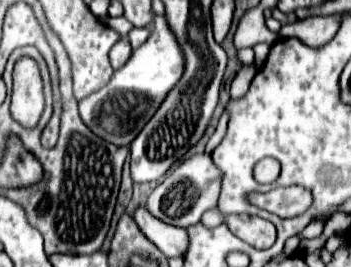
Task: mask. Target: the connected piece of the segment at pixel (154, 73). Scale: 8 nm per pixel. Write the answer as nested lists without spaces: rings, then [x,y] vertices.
[[[153,16],[153,28],[145,44],[133,50],[129,62],[121,66],[121,70],[113,72],[113,78],[101,90],[89,94],[79,102],[79,114],[85,126],[97,134],[99,138],[115,144],[115,146],[129,146],[133,138],[141,132],[147,120],[155,114],[163,98],[169,90],[179,82],[185,70],[185,60],[179,50],[179,44],[169,30],[163,16]]]

